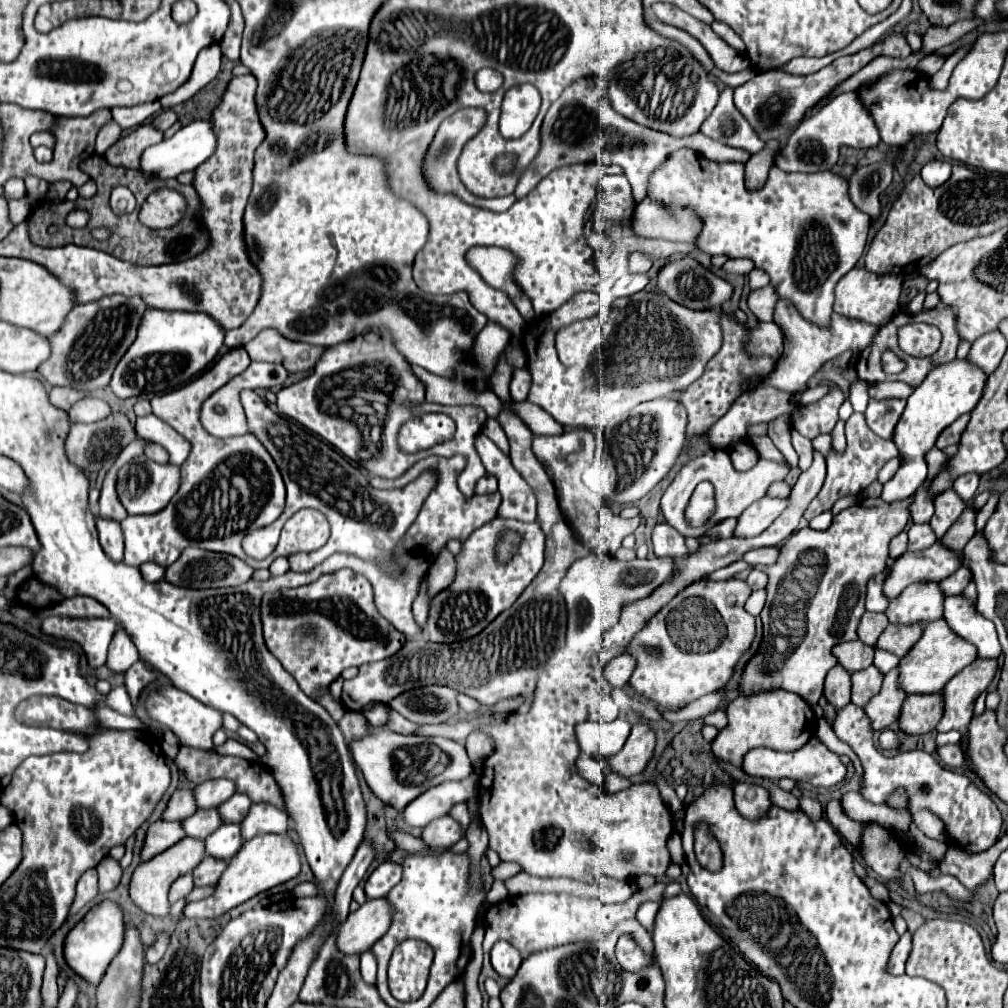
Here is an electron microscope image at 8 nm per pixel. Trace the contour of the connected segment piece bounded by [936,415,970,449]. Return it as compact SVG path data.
M970 415L958 417L958 421L954 421L954 425L950 425L950 429L944 429L944 433L938 437L936 447L938 447L938 449L944 449L944 447L948 447L948 445L956 445L956 443L960 441L960 435L964 433L968 421L970 421Z

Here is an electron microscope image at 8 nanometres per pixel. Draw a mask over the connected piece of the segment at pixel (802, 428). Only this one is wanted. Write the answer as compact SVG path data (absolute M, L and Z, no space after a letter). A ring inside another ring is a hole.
M826 381L824 385L828 385L830 391L820 401L800 407L792 423L792 427L808 439L814 439L822 433L830 433L838 421L838 409L842 405L844 393L836 383Z

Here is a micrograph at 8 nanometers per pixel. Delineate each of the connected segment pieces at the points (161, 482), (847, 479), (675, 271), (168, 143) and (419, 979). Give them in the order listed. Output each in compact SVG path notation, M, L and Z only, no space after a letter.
M146 455L134 457L128 465L124 465L118 471L118 497L122 505L126 507L128 515L144 515L144 513L158 513L164 509L164 505L170 503L170 499L176 495L180 487L180 467L166 463L158 465L156 461L150 461Z
M852 413L852 417L846 421L846 439L848 439L848 445L846 445L844 453L830 449L830 453L826 455L828 475L826 475L826 481L820 489L820 497L816 497L804 513L804 519L808 519L808 521L824 511L830 511L832 505L840 497L862 493L870 483L876 481L878 471L884 467L884 463L890 461L892 457L898 457L898 447L894 445L894 441L882 439L876 433L872 433L864 421L864 415L860 415L860 413Z
M686 257L686 259L676 259L668 265L664 265L660 269L658 275L658 291L666 293L666 297L670 297L672 301L678 301L680 305L686 305L694 311L702 311L702 309L718 309L722 307L734 293L732 285L720 277L716 277L712 271L704 269L702 265L698 265L694 259Z
M194 121L186 127L182 127L174 137L164 139L162 143L148 147L142 153L142 171L148 173L148 175L156 175L160 179L178 177L184 171L194 171L208 157L212 157L216 145L218 145L218 135L214 133L212 123L210 121Z
M420 939L398 943L388 965L388 987L394 999L414 1001L422 997L432 957L434 953L430 945Z

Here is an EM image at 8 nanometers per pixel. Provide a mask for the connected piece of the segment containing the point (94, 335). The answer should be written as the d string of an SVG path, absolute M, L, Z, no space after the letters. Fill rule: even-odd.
M110 295L92 303L78 305L68 317L62 329L50 335L52 355L46 363L38 367L44 381L62 387L74 387L80 391L96 393L110 385L110 377L124 357L126 349L134 343L138 333L138 325L142 323L148 305L142 297L126 297L126 295Z

